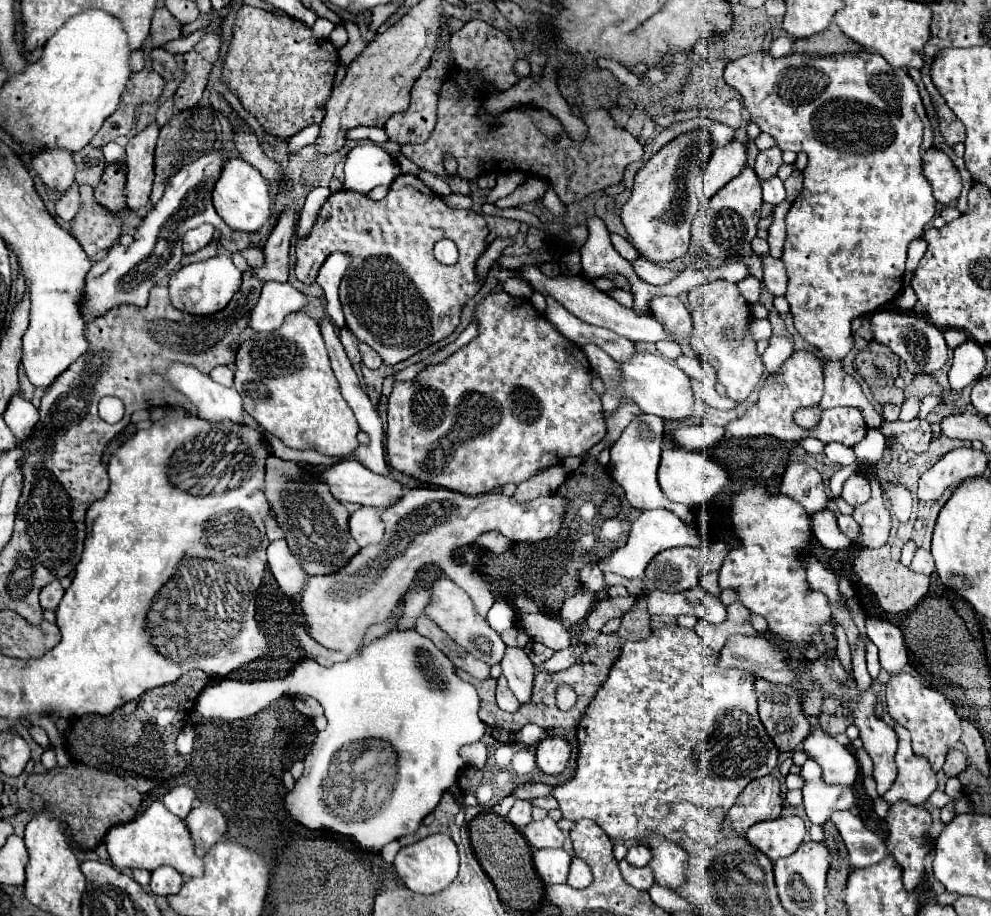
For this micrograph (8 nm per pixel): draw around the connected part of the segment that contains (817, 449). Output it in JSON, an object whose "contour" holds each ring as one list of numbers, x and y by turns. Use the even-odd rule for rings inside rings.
{"contour":[[801,438,801,440,797,440,797,444,805,450,805,452,809,452,809,454,823,454,823,442,821,440,817,440,817,438]]}

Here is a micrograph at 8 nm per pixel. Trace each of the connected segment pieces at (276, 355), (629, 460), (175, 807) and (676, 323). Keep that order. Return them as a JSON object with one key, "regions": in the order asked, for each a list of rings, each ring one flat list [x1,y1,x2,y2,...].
{"regions":[[[293,312,285,316,281,328,273,332,255,332,251,340,239,346,235,360,235,390,243,396,245,412,289,448,317,450,325,456,347,456,359,446,359,426,339,392,339,384,329,364,321,328,305,312]],[[641,414,637,416,621,434,621,438,611,446,611,462,609,462,609,470,613,474,613,478,623,486,627,500,631,502,631,506,639,508,639,510,655,510,655,508,665,508,669,512,673,512,675,516,679,516,685,524,693,524,695,516,693,510,689,506,671,502,659,488,657,482,657,468,659,468,659,456,661,456,661,442,665,436,663,430,663,420,659,416,651,416,651,414]],[[175,786,163,796,163,804,179,818,185,818,193,808,195,792,189,786]],[[659,296,649,302,649,310,653,318,657,318,667,330,681,334,681,336,691,336,693,330,693,318,685,307,685,304,677,296]]]}

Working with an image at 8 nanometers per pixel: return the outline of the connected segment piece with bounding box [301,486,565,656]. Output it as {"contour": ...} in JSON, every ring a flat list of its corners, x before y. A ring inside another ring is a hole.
{"contour":[[433,486,409,488,397,504,389,506,383,512,383,520,385,520,387,528,385,528,385,538,379,546,361,548,359,554,343,570,339,570,331,576,309,578,309,584,307,584,303,598,301,598,301,610,307,618,311,638,329,650,337,650,337,652,343,652,345,656,353,656,357,652,357,648,361,646,367,628,371,624,383,622,391,614,391,610,399,602,399,596,405,592,405,588,413,580,415,572,419,568,425,568,427,564,437,564,453,582,457,582,473,598,477,610,485,616,487,610,495,602,493,594,487,588,487,582,483,582,481,574,478,574,466,563,461,566,451,560,451,552,459,546,473,544,483,532,491,532,491,530,501,532,503,536,507,536,513,542,539,542,539,540,551,538,557,534,557,530,561,526,563,508,565,508,565,500,555,494,539,496,535,500,529,500,529,504,517,504,517,500,513,500,513,496,505,496,501,492,465,496,461,492,447,490,447,488,433,488]]}

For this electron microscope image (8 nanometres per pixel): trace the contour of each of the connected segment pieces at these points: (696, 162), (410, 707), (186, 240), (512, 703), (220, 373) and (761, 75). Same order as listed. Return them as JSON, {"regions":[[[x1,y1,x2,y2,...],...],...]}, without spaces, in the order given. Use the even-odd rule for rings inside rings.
{"regions":[[[695,128,693,132,671,140,637,172,631,198,621,208,621,222,641,258,655,264,667,264,687,254,691,220,701,206,693,194,693,180,705,170,711,152,713,144,709,134,703,128]],[[391,630,391,632,383,634,381,638,371,640,367,646,361,648,359,654,355,654,353,658,349,658,347,662,341,662,341,664,321,666,321,664,317,664,317,662,313,662,313,660,303,660,303,662,297,664,297,668,295,668,287,678,283,678,283,680,241,682,241,680,227,680,227,678,225,678,225,680,213,682,213,684,205,686,205,690,203,690,203,702,201,702,201,696,197,698,195,710,197,710,197,714,199,714,201,718,207,718,207,720,211,720,211,718,237,720,237,718,247,718,247,716,253,716,253,714,261,712,261,710,263,710,265,706,269,706,273,700,281,698,281,694,309,694,309,696,313,696,313,698,323,706,325,718,327,718,327,728,317,734,317,738,315,738,315,742,313,742,313,746,311,746,311,750,309,750,309,754,307,754,307,758,305,758,305,774,303,774,303,778,299,778,299,780,295,782,295,788,293,788,293,790,287,794,287,798,285,798,285,808,289,810,291,818,297,820,297,822,301,822,303,826,307,826,307,828,311,828,311,830,329,828,329,830,333,830,333,832,345,834,345,836,349,836,349,838,355,838,355,840,361,844,363,850,381,850,381,848,383,848,385,844,389,844,391,840,397,840,397,838,401,838,401,836,413,834,413,832,419,828,421,820,423,820,429,812,435,810,435,806,439,804,443,792,445,792,449,786,453,786,453,784,457,782,457,774,461,774,461,770,463,770,463,766,465,766,465,764,463,764,463,758,461,758,461,754,459,754,459,750,461,750,465,744,475,744,475,742,479,742,479,740,485,736,485,728,487,728,487,726,481,722,481,718,477,716,477,710,479,710,479,704,481,704,479,700,481,700,481,698,477,696,477,690,473,688,473,684,461,680,461,678,457,676,455,666,451,664,451,660,449,660,443,652,439,652,437,646,435,646,429,638,417,634,415,630],[365,738,379,738,379,740,385,740,385,742,391,744,391,750,373,750,373,752,371,752,371,750,355,748,355,744,357,744,359,740,365,740]],[[203,224,203,226,195,228,195,230,189,230,189,232,183,236,183,252,185,252,185,254,193,254,193,252,205,248,205,246,213,240,213,232,215,232,215,230,213,230,213,226,209,226,209,224]],[[499,676,499,680,497,680,497,704,505,712,517,712,517,708,521,706,519,700,515,698,515,694,509,690,505,676]],[[217,366,209,372,209,376,223,386,233,386,233,368,229,366]],[[867,50,843,52,843,54,831,54,831,56,789,54,789,56,783,56,783,58,773,58,767,52,757,52,757,54,749,54,749,56,743,56,743,58,737,58,737,60,729,62,727,68,725,68,725,82,743,96,745,108,749,110,749,122,755,122,761,128,761,132,773,136,779,150,801,150,809,156,809,164,803,170,803,176,805,176,803,190,797,196,797,200,791,204,789,212,785,214,787,238,785,238,785,246,783,246,783,254,781,254,781,262,785,264,787,278,789,278,785,298,789,302,791,314,795,318,795,328,801,334,801,338,807,340,809,344,813,344,815,348,819,348,823,352,823,356,827,358,825,360,825,394,823,394,823,400,821,400,819,406,823,410,825,408,835,408,835,406,857,406,857,408,863,410,863,418,865,418,867,426,879,430,881,424,883,424,881,414,877,414,875,408,867,402,867,398,861,392,861,386,853,380,853,376,849,376,841,370,841,358,847,356,847,352,853,348,851,320,857,318,857,316,873,314,875,310,879,310,881,306,891,302,897,296,897,292,901,292,909,242,923,236,925,226,933,220,933,216,937,212,937,208,935,208,937,202,931,194,931,184,923,176,923,166,921,166,921,156,931,146,933,132,931,132,931,126,929,126,927,118,923,118,925,108,921,104,917,86,909,78,907,70,891,68,883,56,877,56,877,54,867,52]]]}

